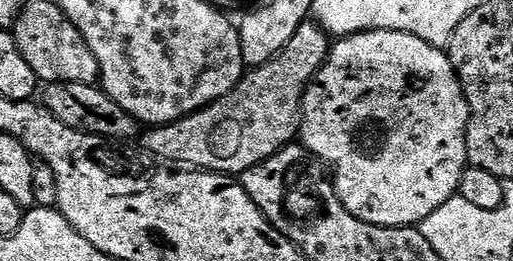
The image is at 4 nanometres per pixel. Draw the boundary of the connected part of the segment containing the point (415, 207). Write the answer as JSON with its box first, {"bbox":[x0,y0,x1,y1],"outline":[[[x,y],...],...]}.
{"bbox":[299,31,468,227],"outline":[[[366,31],[365,33],[351,33],[348,37],[339,38],[329,48],[328,57],[324,65],[312,78],[311,85],[304,92],[304,107],[300,111],[299,140],[304,148],[315,155],[325,166],[332,165],[331,172],[334,174],[334,184],[338,199],[358,219],[366,223],[374,223],[382,227],[405,227],[419,226],[442,203],[446,203],[451,197],[457,196],[460,191],[460,180],[468,165],[468,152],[466,151],[466,131],[468,130],[468,100],[464,94],[464,88],[460,85],[454,67],[450,63],[447,52],[443,48],[426,43],[409,33],[402,31]]]}

